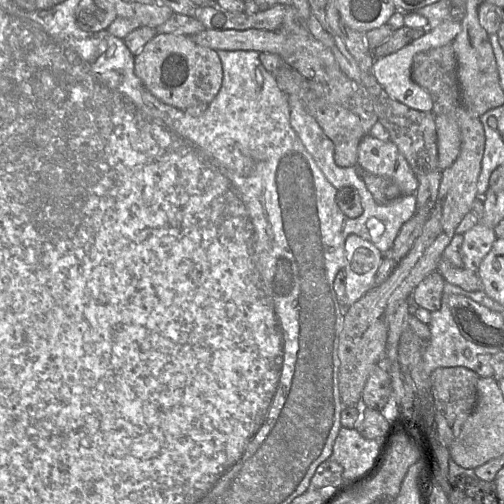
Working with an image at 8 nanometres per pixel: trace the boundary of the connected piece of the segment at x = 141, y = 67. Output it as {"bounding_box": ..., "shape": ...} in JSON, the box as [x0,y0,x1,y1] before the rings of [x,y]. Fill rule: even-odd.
{"bounding_box":[135,34,223,110],"shape":[[[157,34],[135,55],[135,74],[160,101],[180,110],[210,104],[222,86],[223,70],[215,50],[197,45],[191,36]]]}

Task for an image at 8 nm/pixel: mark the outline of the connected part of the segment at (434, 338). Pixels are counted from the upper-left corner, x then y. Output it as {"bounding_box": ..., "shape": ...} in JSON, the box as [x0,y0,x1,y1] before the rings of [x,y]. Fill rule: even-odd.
{"bounding_box":[423,282,500,376],"shape":[[[449,282],[444,283],[441,307],[438,310],[431,312],[431,320],[429,322],[431,340],[429,345],[425,348],[423,355],[425,371],[429,374],[429,376],[436,368],[439,367],[463,366],[473,371],[477,371],[477,369],[479,368],[479,354],[494,354],[500,351],[500,349],[497,348],[477,344],[465,338],[461,334],[447,305],[447,298],[449,294],[462,294],[468,296],[468,291]],[[465,349],[468,349],[470,351],[469,357],[466,357],[463,354],[463,351]]]}

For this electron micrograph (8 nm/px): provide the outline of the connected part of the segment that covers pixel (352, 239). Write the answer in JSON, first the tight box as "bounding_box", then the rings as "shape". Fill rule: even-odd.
{"bounding_box":[345,234,383,307],"shape":[[[350,234],[345,241],[346,307],[375,286],[375,275],[383,254],[369,240]]]}

